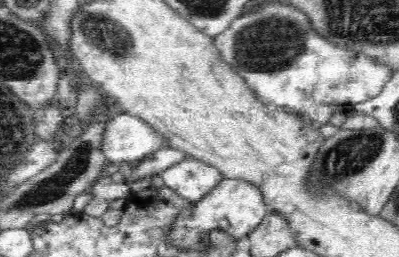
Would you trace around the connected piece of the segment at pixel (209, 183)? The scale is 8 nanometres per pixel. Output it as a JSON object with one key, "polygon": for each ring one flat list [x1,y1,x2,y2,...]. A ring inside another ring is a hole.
{"polygon":[[194,158,172,165,159,175,167,187,192,203,210,194,224,179,218,169]]}

